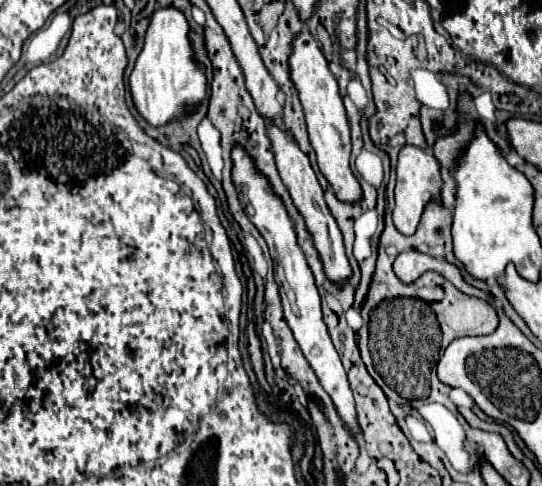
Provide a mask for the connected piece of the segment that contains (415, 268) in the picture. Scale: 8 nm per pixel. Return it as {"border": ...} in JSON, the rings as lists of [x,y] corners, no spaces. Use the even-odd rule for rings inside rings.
{"border":[[[403,251],[397,255],[395,263],[393,263],[393,271],[395,275],[405,283],[405,285],[411,285],[415,283],[425,271],[437,271],[439,275],[443,275],[445,279],[449,279],[461,293],[465,295],[473,295],[473,297],[481,297],[481,299],[487,299],[491,301],[489,295],[485,295],[483,291],[477,291],[475,287],[467,285],[463,279],[461,279],[461,273],[455,265],[451,265],[449,261],[445,259],[435,259],[427,253],[421,253],[421,251]]]}

